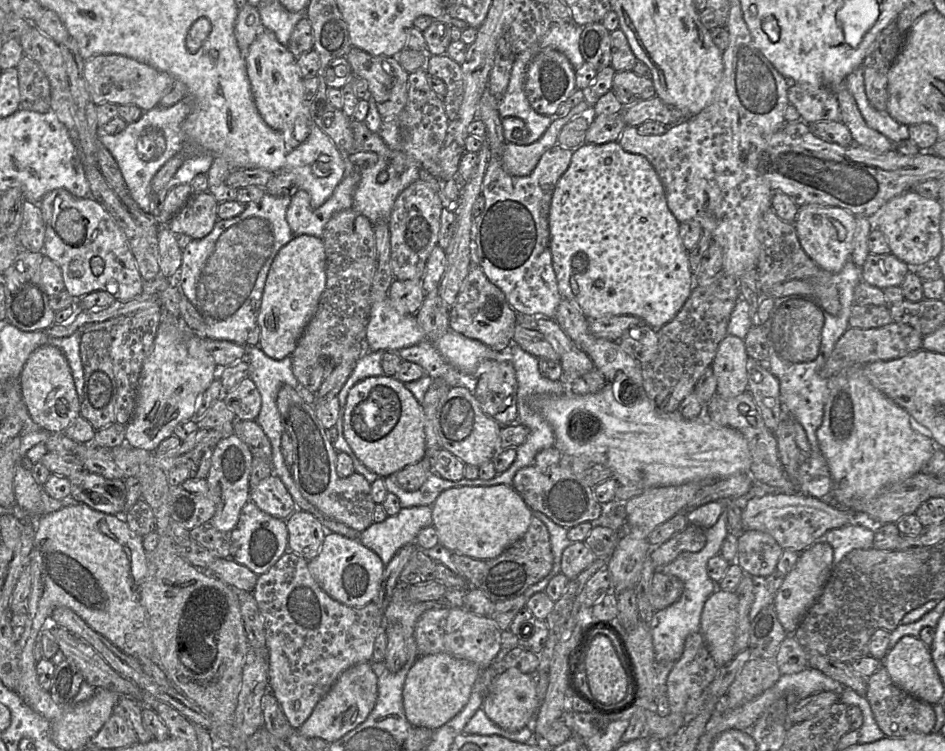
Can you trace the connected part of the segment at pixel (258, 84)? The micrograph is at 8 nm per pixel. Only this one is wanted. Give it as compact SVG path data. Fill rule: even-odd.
M262 29L245 52L245 64L255 106L263 121L270 128L282 133L287 147L297 147L308 138L311 124L314 124L310 116L311 101L308 101L305 98L303 78L298 69L297 58L286 46L282 45L277 40L272 31Z

